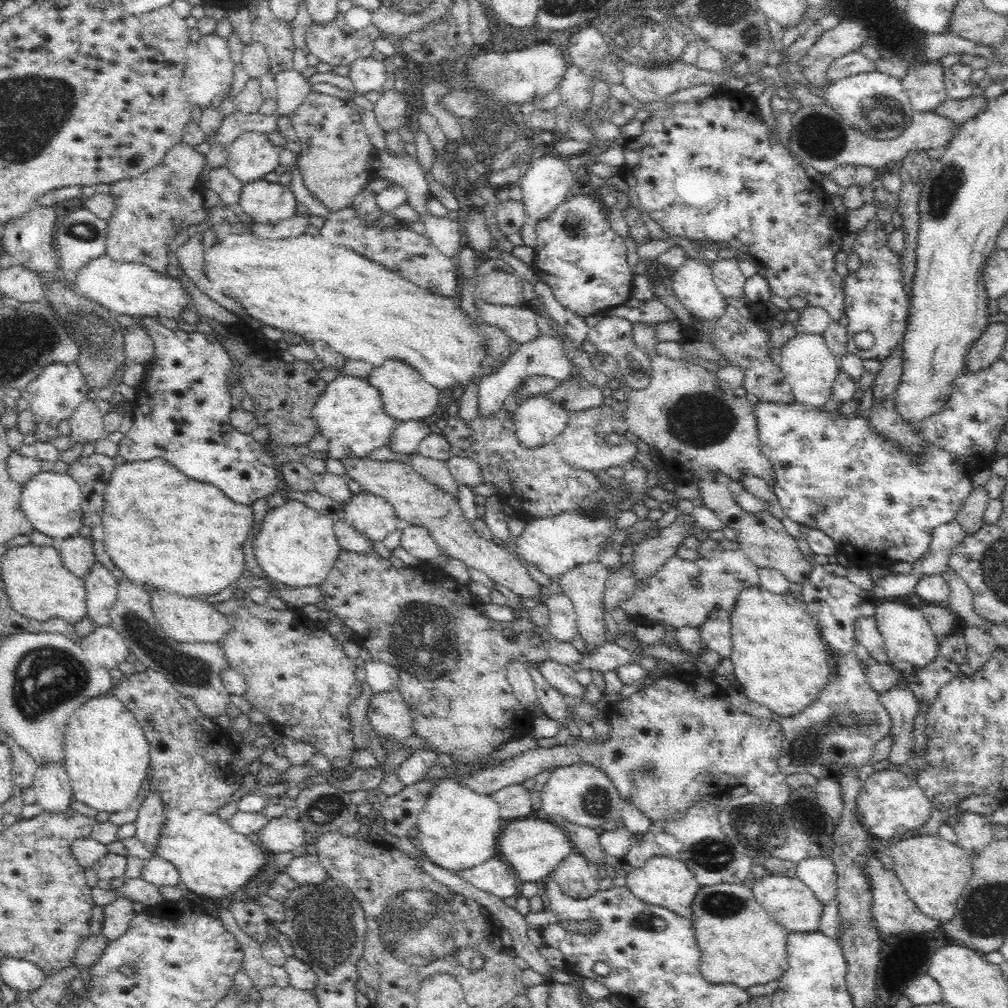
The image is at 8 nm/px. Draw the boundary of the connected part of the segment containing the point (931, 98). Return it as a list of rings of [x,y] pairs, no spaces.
[[[939,60],[918,64],[901,80],[915,112],[934,111],[947,100],[944,69]]]

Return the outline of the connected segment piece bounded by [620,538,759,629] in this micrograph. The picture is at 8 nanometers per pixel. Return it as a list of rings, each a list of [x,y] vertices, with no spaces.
[[[722,539],[708,556],[696,560],[671,556],[656,574],[640,581],[631,598],[620,607],[630,616],[644,616],[652,622],[666,622],[674,628],[702,626],[708,614],[717,608],[732,612],[739,595],[748,588],[759,585],[758,566],[740,548],[736,541]]]

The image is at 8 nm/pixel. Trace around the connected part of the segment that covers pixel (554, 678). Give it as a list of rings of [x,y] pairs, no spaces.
[[[544,660],[537,665],[544,678],[559,690],[567,700],[579,701],[584,694],[582,686],[574,679],[574,671],[571,666],[554,662],[554,660]]]

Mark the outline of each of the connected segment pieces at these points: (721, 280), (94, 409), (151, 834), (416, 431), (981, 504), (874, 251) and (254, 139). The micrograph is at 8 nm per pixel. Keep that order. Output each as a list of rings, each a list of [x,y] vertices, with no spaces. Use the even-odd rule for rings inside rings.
[[[719,258],[710,265],[714,284],[725,298],[740,298],[745,294],[743,286],[747,278],[742,275],[736,259]]]
[[[84,399],[68,418],[70,432],[66,435],[71,444],[96,444],[106,438],[103,415],[98,411],[97,403]]]
[[[151,790],[141,803],[135,822],[135,837],[152,853],[158,848],[158,836],[162,830],[164,805],[157,790]]]
[[[422,420],[398,422],[386,446],[398,455],[410,456],[418,451],[422,438],[429,432]]]
[[[975,487],[964,499],[954,520],[958,522],[966,536],[977,533],[982,526],[985,526],[983,515],[989,503],[988,500],[988,492],[984,487]]]
[[[871,220],[866,228],[856,234],[851,250],[860,256],[862,263],[857,272],[850,272],[845,277],[844,297],[845,314],[849,320],[847,352],[862,359],[874,358],[880,362],[900,340],[903,340],[909,317],[909,304],[900,271],[900,257],[888,248],[886,238],[882,225],[876,220]],[[866,331],[874,336],[874,344],[868,350],[861,350],[854,343],[854,335]]]
[[[248,131],[240,134],[227,146],[226,167],[240,180],[252,182],[274,169],[278,163],[278,149],[268,138],[267,133]]]

